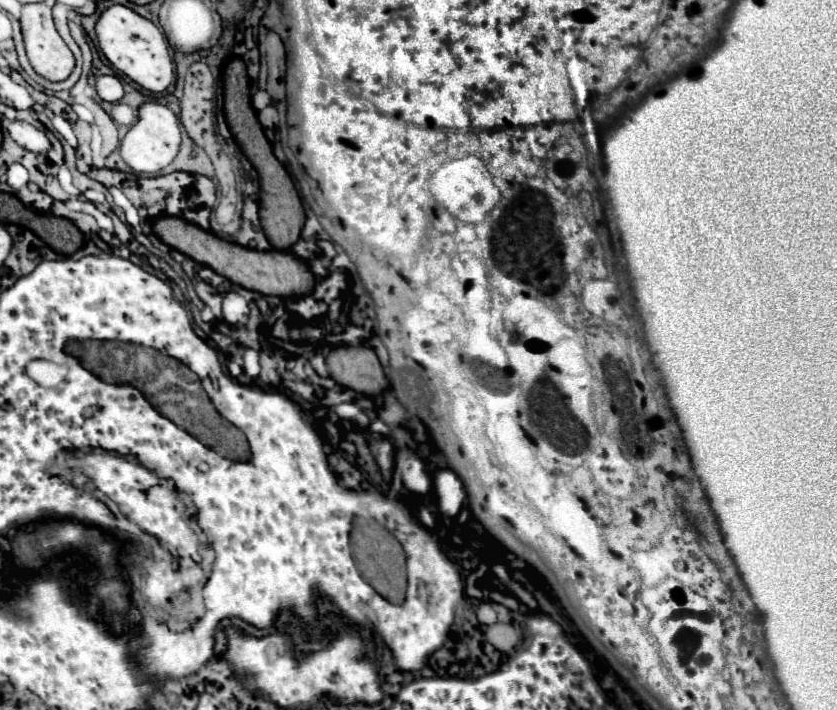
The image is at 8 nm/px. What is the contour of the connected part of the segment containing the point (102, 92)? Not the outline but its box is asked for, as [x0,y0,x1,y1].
[96,75,124,103]

